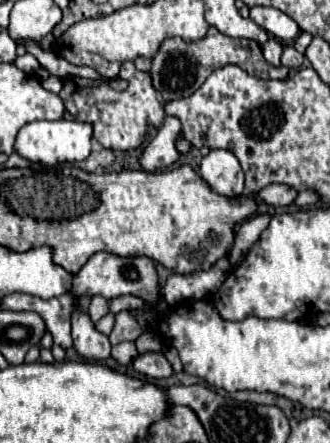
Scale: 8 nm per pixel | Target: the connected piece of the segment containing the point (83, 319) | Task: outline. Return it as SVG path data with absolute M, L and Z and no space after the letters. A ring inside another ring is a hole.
M73 313L71 327L73 327L73 345L81 357L85 359L107 359L109 357L111 353L109 337L103 335L97 327L93 327L93 321L87 313Z

